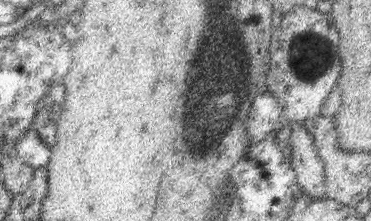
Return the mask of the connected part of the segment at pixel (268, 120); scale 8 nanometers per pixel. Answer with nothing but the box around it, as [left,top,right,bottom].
[247,91,282,145]

